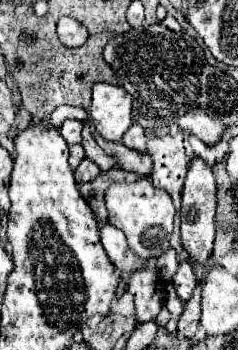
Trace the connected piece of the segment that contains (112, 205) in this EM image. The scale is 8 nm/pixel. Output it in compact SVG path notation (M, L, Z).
M140 178L132 184L112 184L106 190L106 208L108 222L126 234L128 246L132 246L132 252L136 252L142 260L156 260L168 250L174 222L174 204L168 192L152 186L148 178Z

